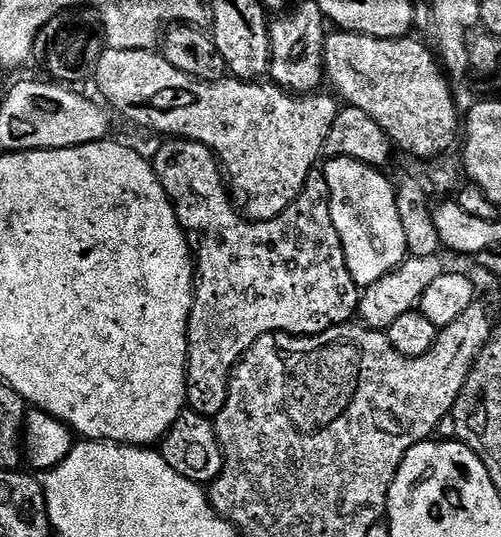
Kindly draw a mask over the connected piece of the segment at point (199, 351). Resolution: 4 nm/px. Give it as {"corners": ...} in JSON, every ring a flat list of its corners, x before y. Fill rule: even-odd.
{"corners":[[165,139,157,149,157,154,151,157,151,164,163,191,173,202,173,210,179,219,181,229,189,240,189,248,195,254,195,284,193,286,193,306,189,316,189,330,187,331,187,367,185,368,185,382,187,383,187,395,185,400,188,408,194,409,199,415,216,419,219,411,223,411,223,403,227,399,227,387,229,377,233,374,233,368,241,360,241,356,250,349,263,335,268,333,291,333,298,337,313,337,317,333,327,331,336,325,348,325,354,320,357,313,359,300,359,286,351,279,351,271,347,271,347,259,343,255,343,243,339,239,339,231,335,231,335,223,331,219,331,207,329,206,329,192,327,191,327,179,320,168,314,167,309,173,307,183,303,191,279,215,270,221,251,221,241,216,235,208,230,190,227,188,227,178,212,149,207,148,198,141,186,141,184,139]]}

